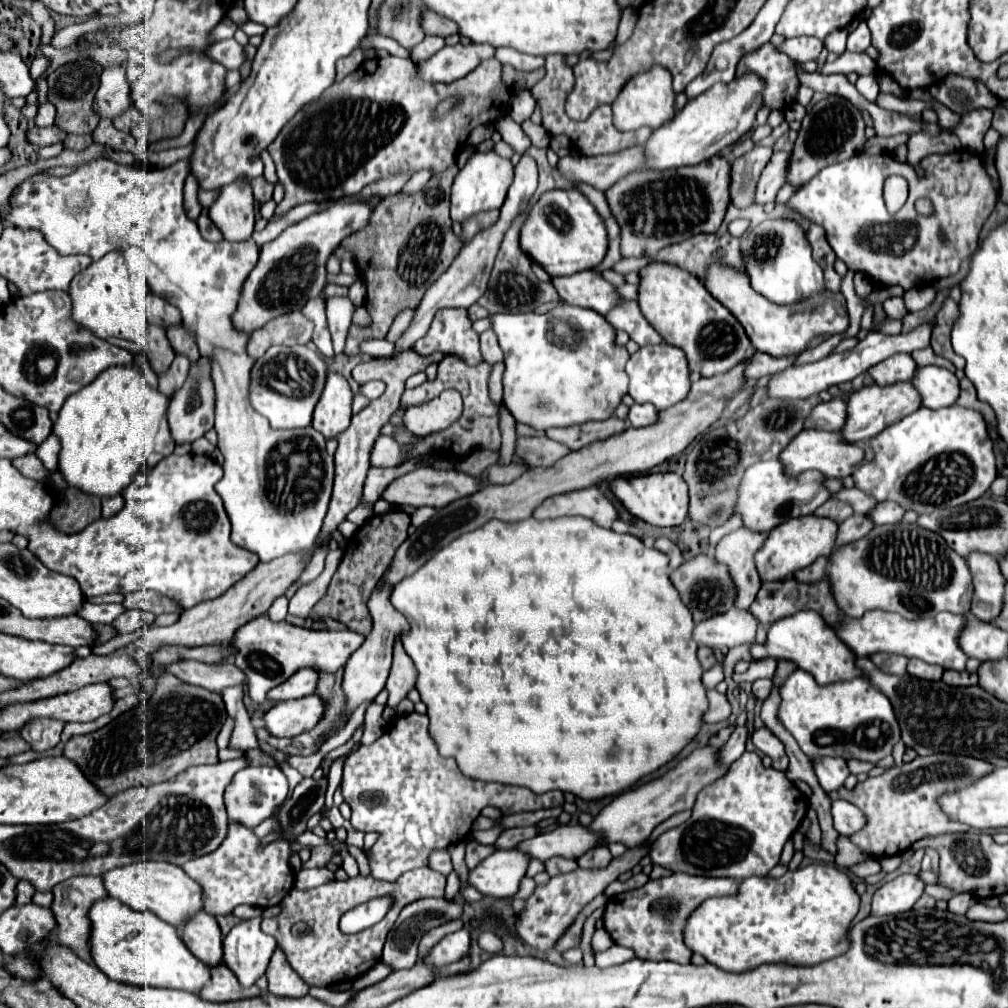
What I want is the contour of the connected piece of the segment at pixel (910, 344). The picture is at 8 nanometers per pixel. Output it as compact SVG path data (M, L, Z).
M924 324L908 334L898 334L898 336L888 336L888 334L882 334L882 332L870 332L864 340L858 342L858 346L854 350L848 350L848 352L834 352L818 362L812 362L812 364L792 364L788 368L784 368L782 372L778 374L772 374L768 386L766 386L766 394L762 398L762 402L766 398L792 398L792 400L798 400L798 398L810 398L814 394L820 394L822 390L828 390L830 386L838 386L838 384L844 384L844 382L850 382L854 380L856 376L864 374L870 366L886 360L888 356L894 356L898 352L914 352L914 350L920 350L920 348L926 348L930 344L930 332L932 332L932 324Z

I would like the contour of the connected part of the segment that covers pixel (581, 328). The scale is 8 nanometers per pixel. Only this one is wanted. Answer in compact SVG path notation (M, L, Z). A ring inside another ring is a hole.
M562 304L548 314L492 314L492 330L504 350L504 406L516 422L536 430L552 426L574 426L588 420L610 418L628 392L624 364L630 354L616 344L616 330L604 316L588 308ZM554 322L564 322L578 334L576 346L562 346L560 338L550 338Z

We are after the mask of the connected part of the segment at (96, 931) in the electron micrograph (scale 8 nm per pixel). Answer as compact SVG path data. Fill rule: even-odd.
M104 898L90 908L90 946L96 966L112 980L134 986L174 988L200 994L210 982L210 968L182 942L178 930L152 912L136 912L114 898Z

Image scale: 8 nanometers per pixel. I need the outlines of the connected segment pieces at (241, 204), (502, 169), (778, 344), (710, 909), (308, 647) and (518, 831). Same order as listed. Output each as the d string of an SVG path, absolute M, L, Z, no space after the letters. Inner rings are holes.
M238 176L234 182L218 188L218 196L208 210L208 216L220 226L226 240L244 240L254 232L254 198L248 176Z
M474 152L452 184L452 210L450 210L452 220L462 224L482 210L500 208L506 198L508 186L512 184L512 174L514 174L514 166L510 164L510 160L500 158L496 152L486 152L486 154Z
M716 266L716 270L708 274L708 282L704 282L704 286L720 304L724 304L736 316L736 320L744 326L752 346L758 352L766 352L774 358L798 356L808 348L808 344L814 338L824 336L824 334L834 336L848 330L848 310L846 310L846 300L842 294L828 292L824 294L822 304L818 308L814 308L812 312L806 310L800 314L798 310L790 306L784 306L784 308L776 306L768 302L762 294L756 294L748 282L748 276L738 270L720 270L720 266Z
M810 864L798 870L788 870L780 878L750 876L740 880L736 894L704 900L686 920L684 942L692 952L702 954L708 962L728 972L744 972L766 962L818 964L840 956L848 948L846 932L858 906L860 896L846 872L828 864Z
M262 614L260 618L248 622L248 626L242 626L232 642L240 646L240 654L236 654L234 660L236 666L240 666L244 674L248 674L248 694L252 702L264 704L268 690L286 682L302 668L312 668L318 674L322 672L336 674L340 668L346 666L348 658L364 642L364 636L352 630L342 630L342 632L306 630L292 626L288 622L270 622L268 616Z
M528 826L528 828L508 828L508 830L504 830L502 834L500 834L500 838L496 840L496 848L500 848L500 850L510 850L510 848L514 848L516 844L520 844L522 840L528 840L528 838L532 838L532 836L536 836L540 832L540 828L538 826Z

